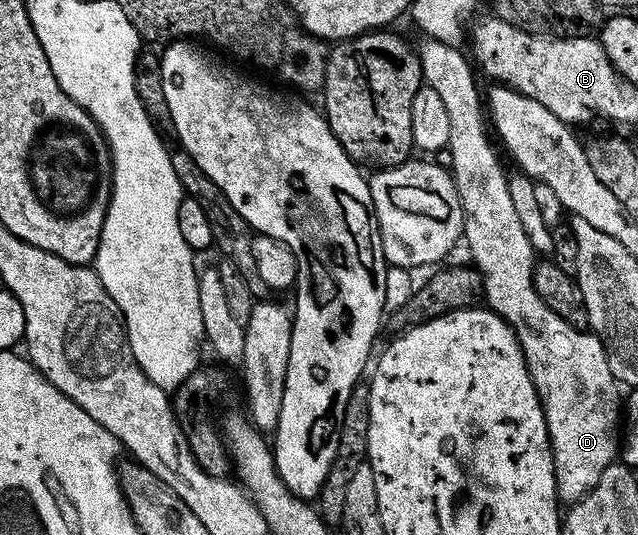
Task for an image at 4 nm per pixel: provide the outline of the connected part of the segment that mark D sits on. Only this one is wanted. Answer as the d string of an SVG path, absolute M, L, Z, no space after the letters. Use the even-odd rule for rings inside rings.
M423 39L421 48L417 49L422 63L422 79L425 87L436 90L440 94L444 107L448 109L448 122L452 122L450 143L452 173L455 188L458 191L460 202L465 216L464 244L470 247L470 256L473 267L482 273L482 290L485 307L496 313L500 319L510 325L512 331L522 347L522 356L530 371L532 382L536 386L536 394L542 403L544 418L550 435L552 458L554 459L554 473L556 474L556 490L559 501L575 502L584 498L588 490L600 482L600 474L608 470L608 466L615 463L620 452L620 400L618 404L619 381L614 379L612 370L608 366L606 349L601 339L593 331L573 328L560 314L556 314L536 294L534 289L534 266L536 253L532 242L524 232L523 223L512 204L509 193L508 172L502 169L502 160L498 157L499 149L488 131L488 120L484 115L484 100L478 97L478 88L474 85L474 72L471 61L458 53L457 47L442 44L438 40Z

